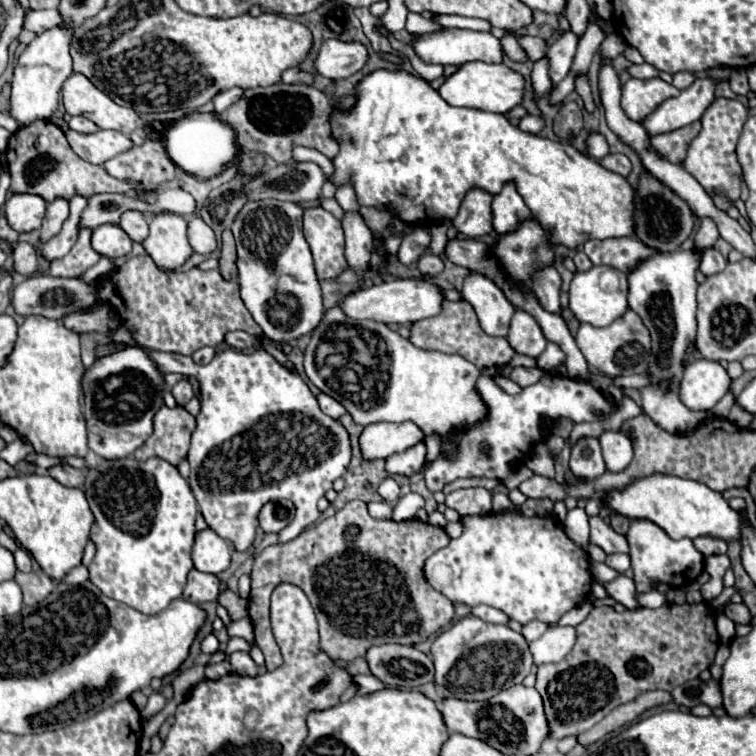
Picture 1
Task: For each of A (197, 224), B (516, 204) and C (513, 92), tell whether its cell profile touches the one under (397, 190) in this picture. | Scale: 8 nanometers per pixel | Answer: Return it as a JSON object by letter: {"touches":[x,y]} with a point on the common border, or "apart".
{"A":"apart","B":{"touches":[518,193]},"C":{"touches":[467,107]}}

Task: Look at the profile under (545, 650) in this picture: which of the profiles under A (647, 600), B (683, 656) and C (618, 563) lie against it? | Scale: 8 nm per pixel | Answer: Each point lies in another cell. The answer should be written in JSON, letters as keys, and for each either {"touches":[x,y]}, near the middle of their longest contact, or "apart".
{"A":"apart","B":{"touches":[565,655]},"C":"apart"}

